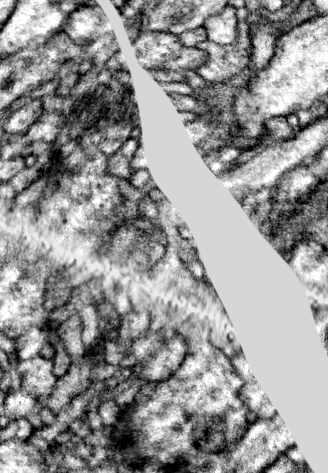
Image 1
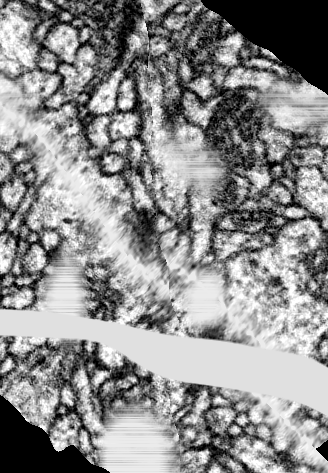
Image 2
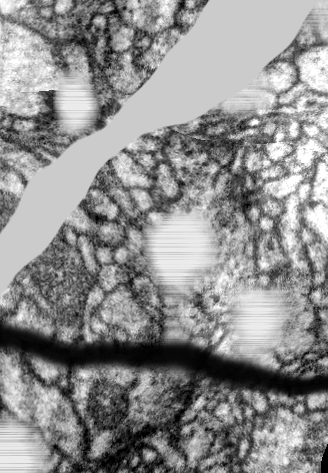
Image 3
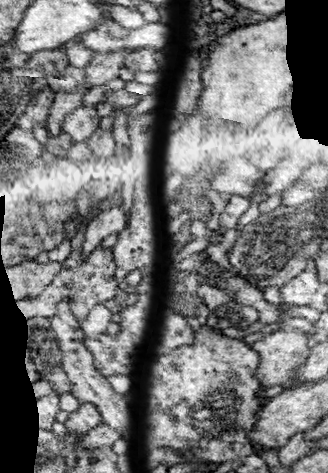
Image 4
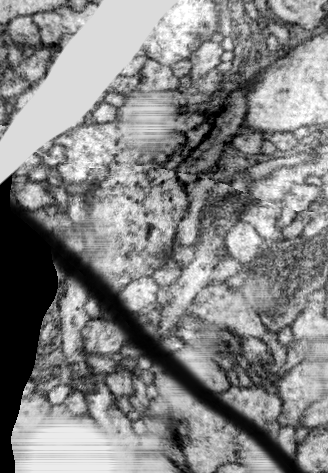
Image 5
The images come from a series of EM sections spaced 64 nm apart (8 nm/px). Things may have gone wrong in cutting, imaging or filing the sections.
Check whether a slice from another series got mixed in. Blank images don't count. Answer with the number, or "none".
none

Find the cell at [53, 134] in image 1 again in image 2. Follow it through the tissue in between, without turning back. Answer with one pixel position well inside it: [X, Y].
[35, 260]

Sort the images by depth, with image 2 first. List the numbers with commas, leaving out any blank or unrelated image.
2, 5, 4, 3, 1

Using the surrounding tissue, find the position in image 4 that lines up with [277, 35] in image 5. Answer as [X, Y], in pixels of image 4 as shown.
[223, 16]

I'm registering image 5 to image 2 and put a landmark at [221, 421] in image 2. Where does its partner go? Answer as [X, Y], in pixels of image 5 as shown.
[121, 391]

